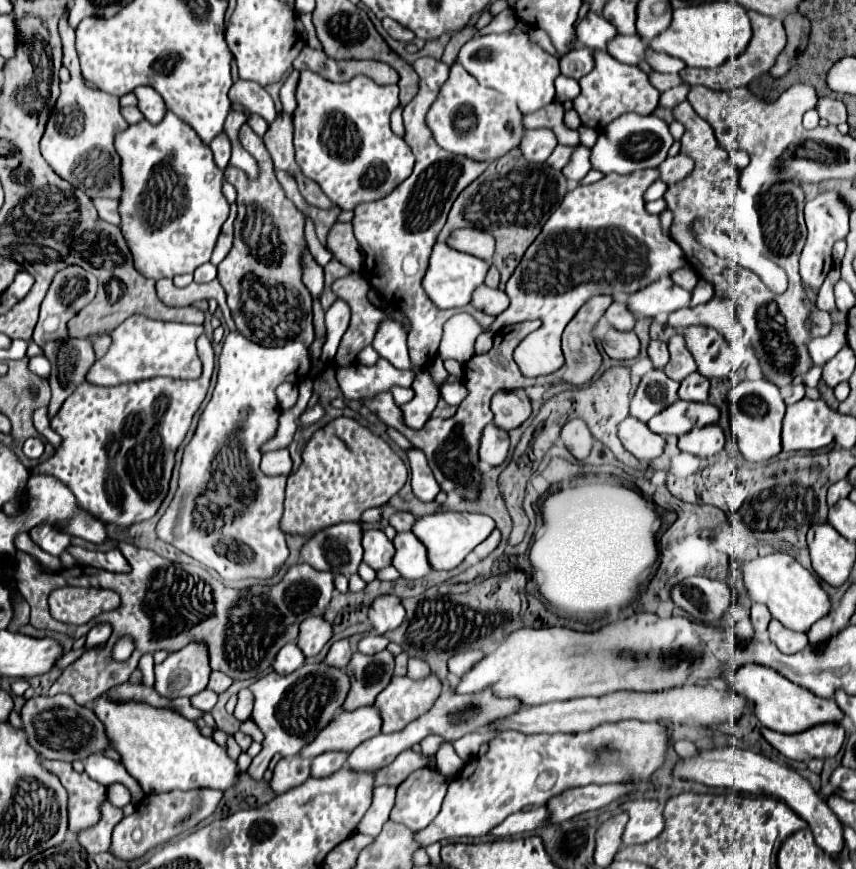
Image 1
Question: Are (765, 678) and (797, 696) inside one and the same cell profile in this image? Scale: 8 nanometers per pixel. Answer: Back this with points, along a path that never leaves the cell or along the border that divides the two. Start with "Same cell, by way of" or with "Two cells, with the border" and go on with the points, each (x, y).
Same cell, by way of (781, 687)

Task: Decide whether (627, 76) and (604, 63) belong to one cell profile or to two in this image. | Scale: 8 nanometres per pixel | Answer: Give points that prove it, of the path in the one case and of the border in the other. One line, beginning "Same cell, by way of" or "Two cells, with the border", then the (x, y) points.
Same cell, by way of (609, 81)

